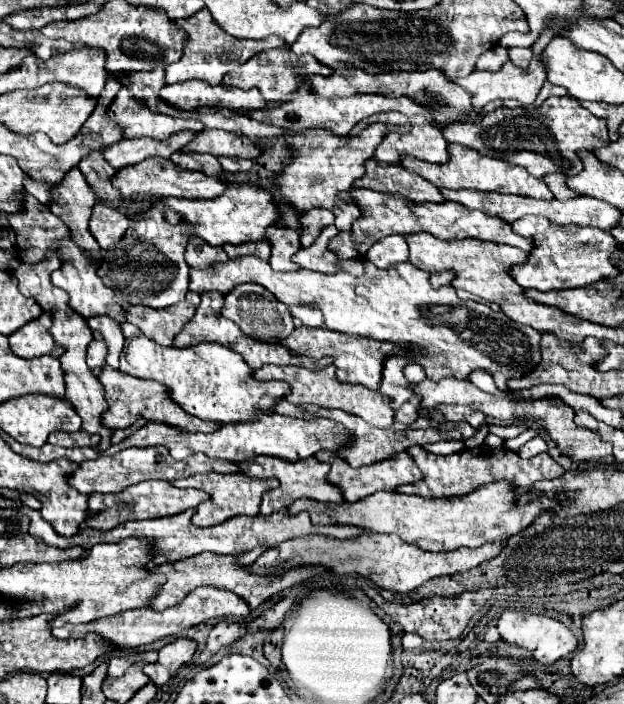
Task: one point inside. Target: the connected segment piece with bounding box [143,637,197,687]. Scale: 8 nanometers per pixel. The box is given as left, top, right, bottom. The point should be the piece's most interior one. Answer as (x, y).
(171, 657)

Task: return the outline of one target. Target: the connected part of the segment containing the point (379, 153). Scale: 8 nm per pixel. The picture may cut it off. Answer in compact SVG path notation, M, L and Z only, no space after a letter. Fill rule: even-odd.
M419 123L411 125L407 133L388 133L383 137L381 145L375 151L375 161L379 163L394 164L400 161L404 155L433 161L433 163L445 163L447 161L447 141L443 139L439 129L433 129L429 123Z

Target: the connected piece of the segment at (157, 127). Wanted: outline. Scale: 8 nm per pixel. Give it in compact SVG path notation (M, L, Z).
M121 89L111 105L107 107L107 115L115 121L121 131L123 139L135 137L151 137L151 139L167 139L167 135L183 129L201 131L203 123L195 119L173 119L161 113L151 113L139 99L135 99L127 89Z

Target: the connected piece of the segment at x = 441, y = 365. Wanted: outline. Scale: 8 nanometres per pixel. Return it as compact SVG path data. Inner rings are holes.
M243 257L203 271L191 269L189 289L195 293L219 291L225 295L237 285L257 283L285 305L317 305L323 309L327 329L409 345L411 351L425 349L429 379L467 379L473 369L485 369L495 375L499 389L507 389L509 377L521 377L539 363L539 331L519 325L507 319L503 311L493 311L483 303L457 299L453 287L433 289L429 277L427 271L417 271L411 263L399 263L391 271L379 271L367 259L351 259L349 269L343 267L343 271L327 275L307 269L281 273L271 269L267 261Z

